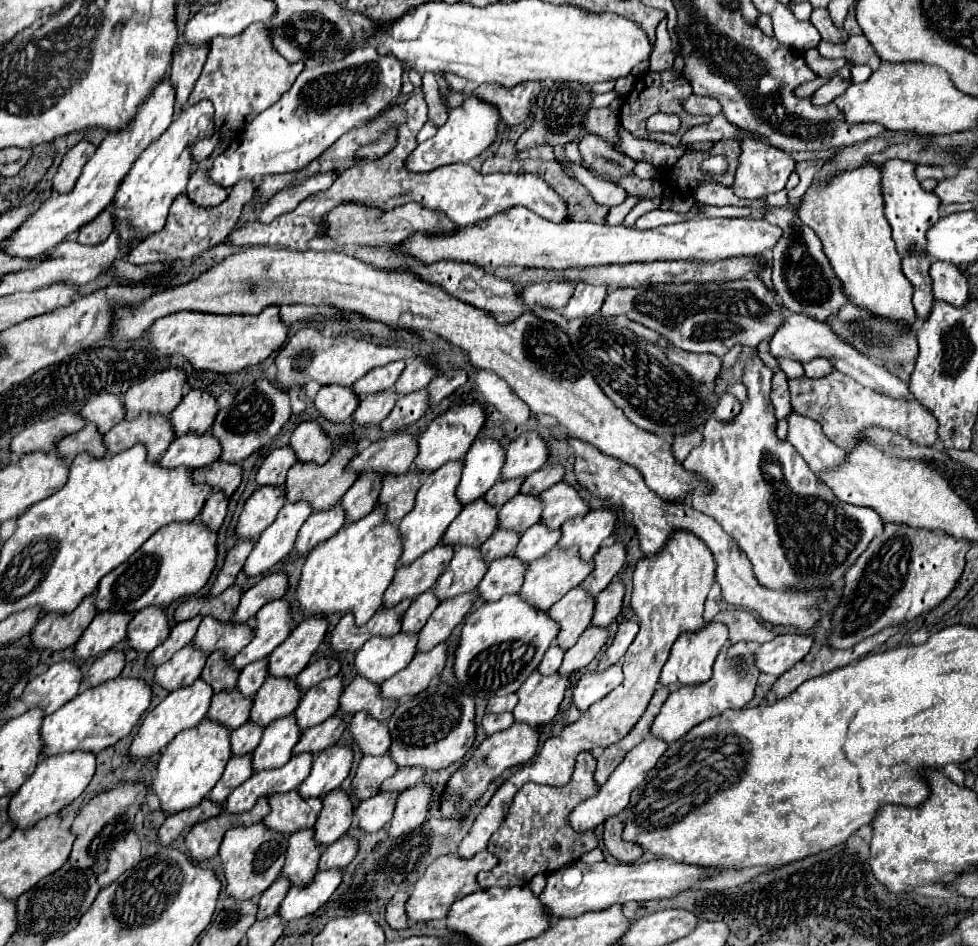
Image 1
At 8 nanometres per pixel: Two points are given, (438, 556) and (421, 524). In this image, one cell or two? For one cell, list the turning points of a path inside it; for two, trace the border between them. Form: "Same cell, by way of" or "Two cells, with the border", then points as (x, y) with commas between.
Two cells, with the border (399, 565), (412, 564), (422, 554), (425, 554), (428, 550), (441, 543)

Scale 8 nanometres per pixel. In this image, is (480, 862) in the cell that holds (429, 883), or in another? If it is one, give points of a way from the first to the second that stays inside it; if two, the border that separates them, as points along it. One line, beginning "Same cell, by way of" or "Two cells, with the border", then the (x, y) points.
Same cell, by way of (436, 887)

